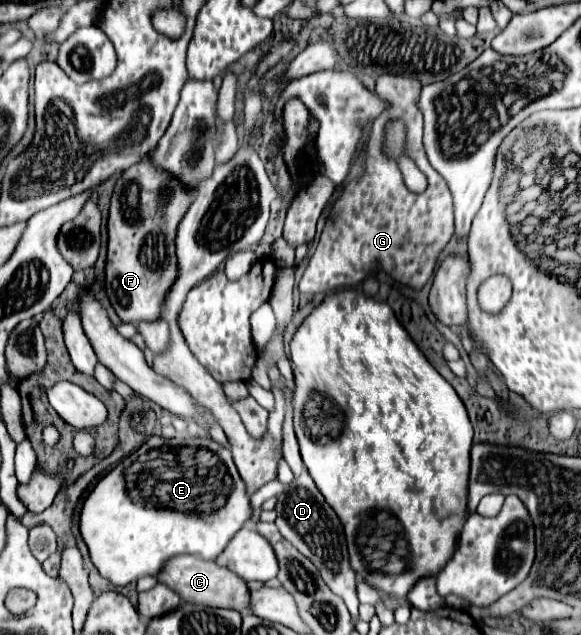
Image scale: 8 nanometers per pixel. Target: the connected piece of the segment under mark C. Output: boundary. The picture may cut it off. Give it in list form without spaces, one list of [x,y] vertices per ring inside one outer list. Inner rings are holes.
[[[176,555],[176,559],[168,559],[168,567],[164,567],[164,571],[156,575],[156,579],[172,587],[172,591],[176,591],[188,603],[200,603],[206,607],[226,607],[236,609],[240,613],[248,611],[250,591],[246,583],[226,567],[216,565],[214,561],[206,561],[196,555]]]

